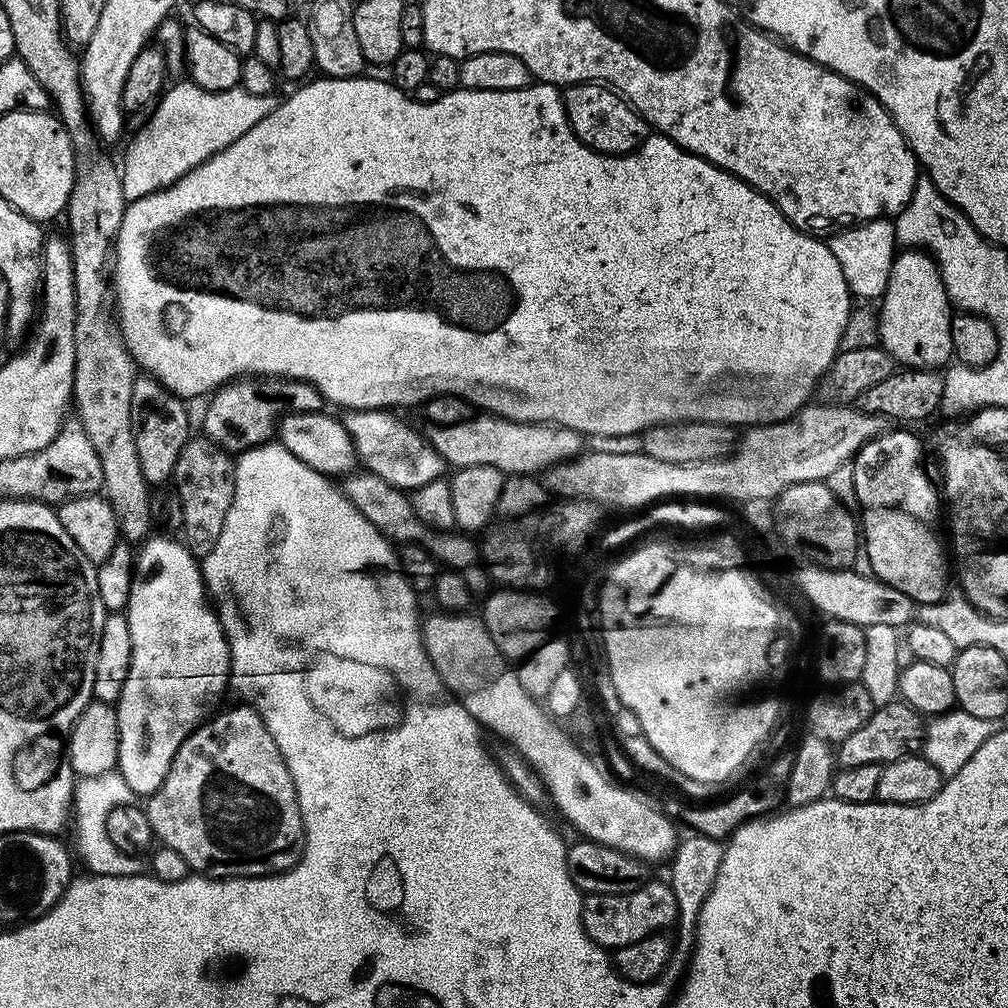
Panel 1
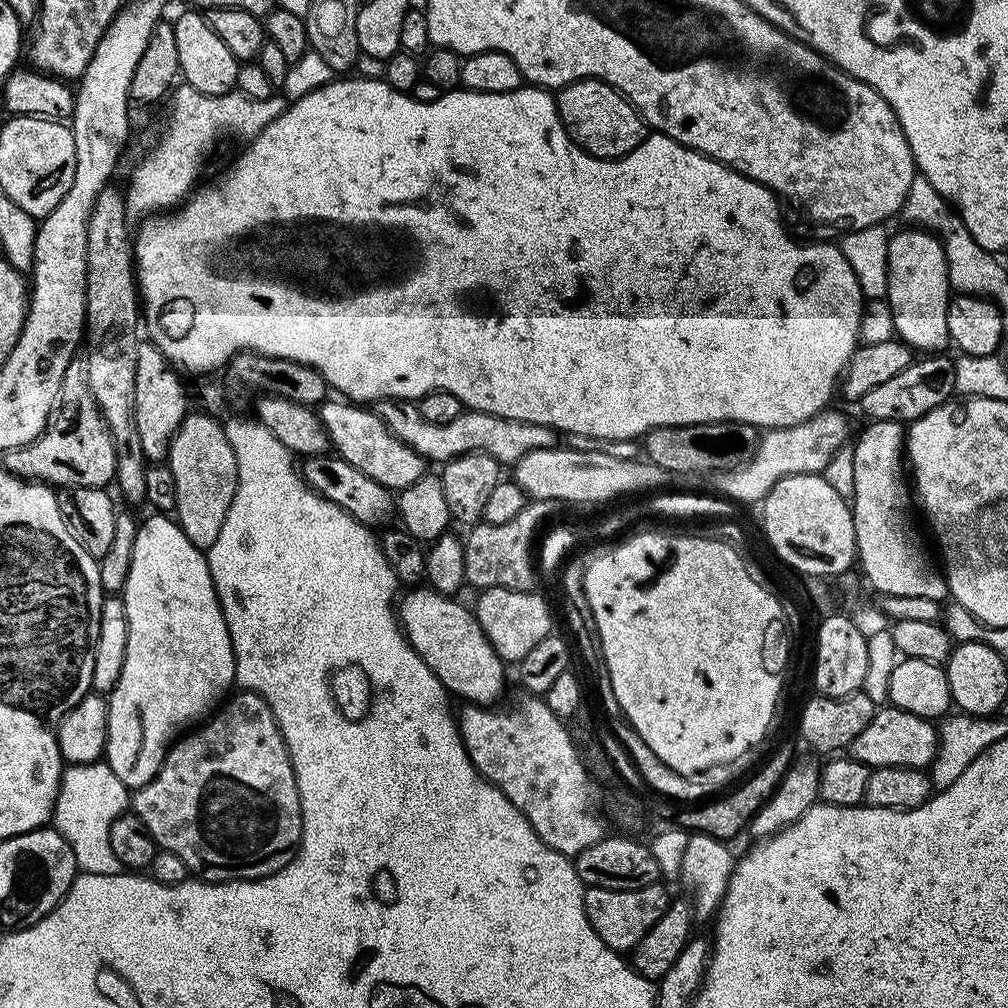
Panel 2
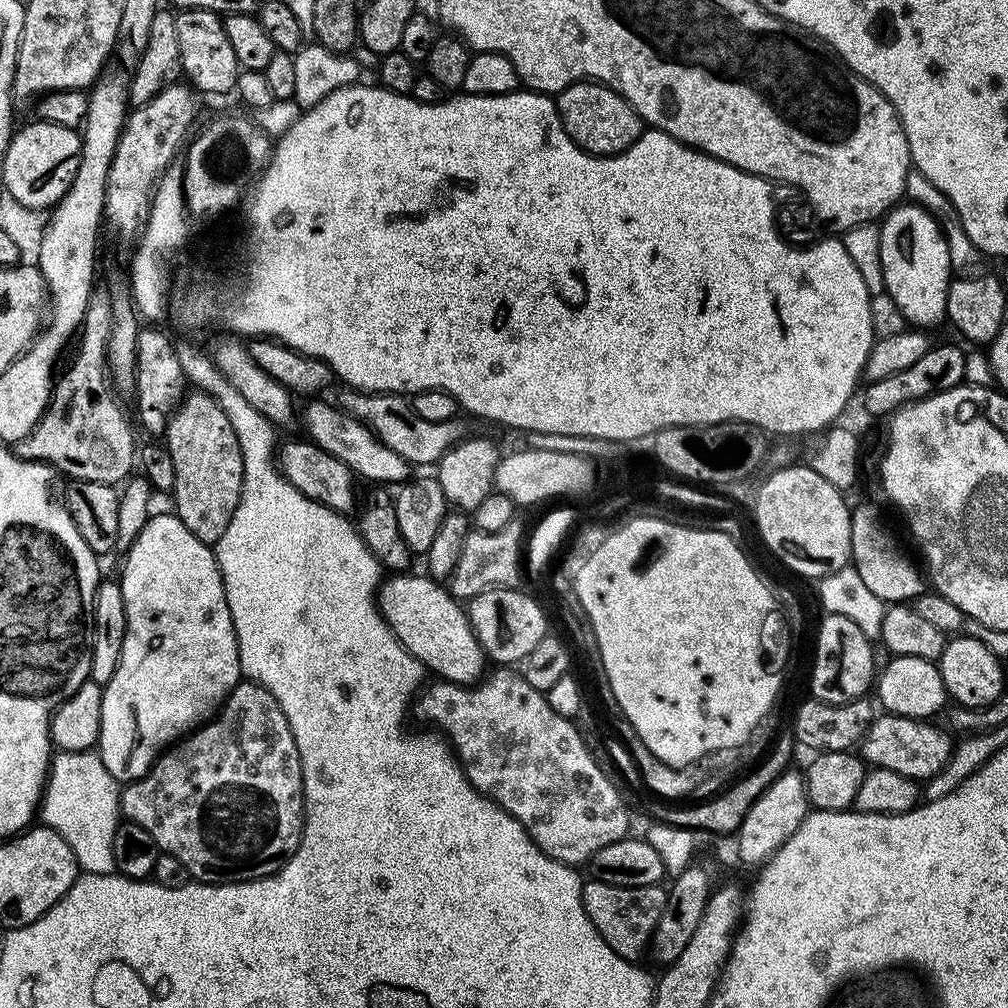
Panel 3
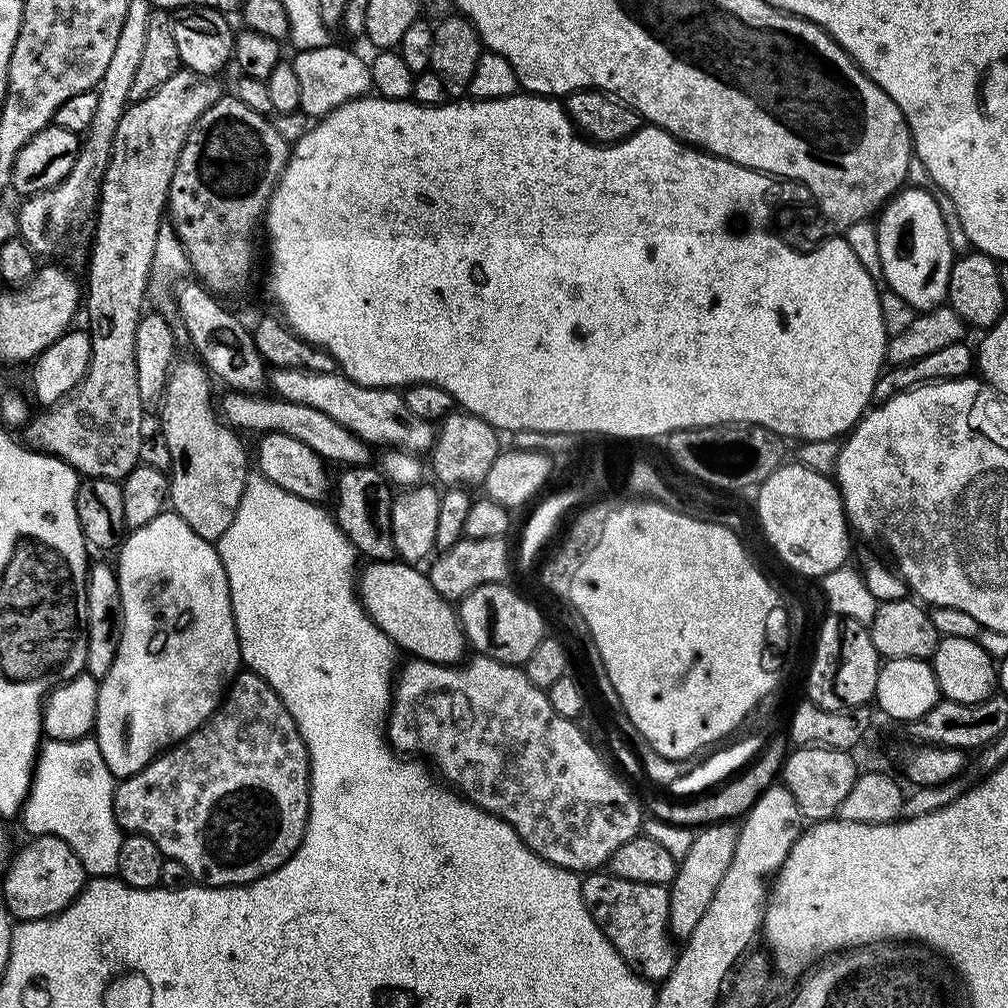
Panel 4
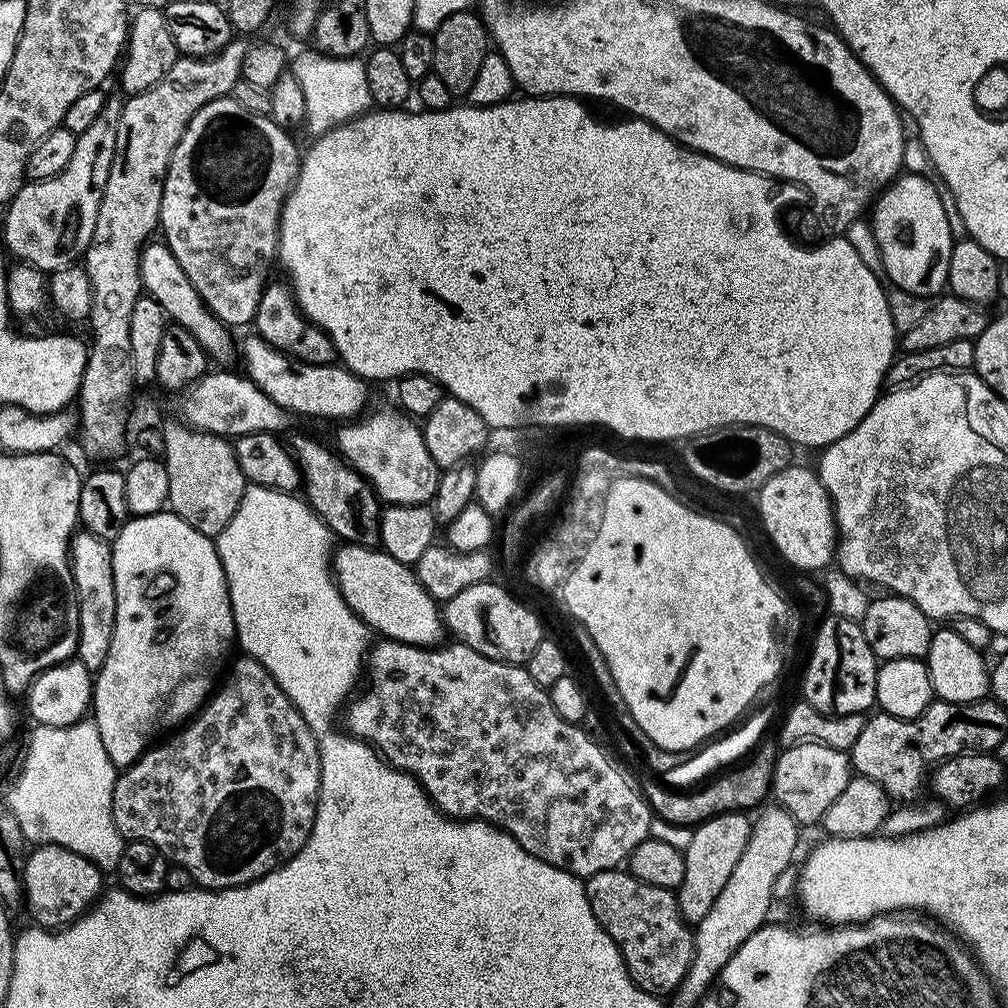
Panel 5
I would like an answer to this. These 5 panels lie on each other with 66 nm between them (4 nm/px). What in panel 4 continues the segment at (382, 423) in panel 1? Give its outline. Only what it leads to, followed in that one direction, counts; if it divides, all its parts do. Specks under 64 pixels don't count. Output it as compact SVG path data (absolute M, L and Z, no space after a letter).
M225 391L225 396L218 400L218 412L225 424L231 428L243 430L245 433L256 431L281 432L290 434L290 438L298 438L298 442L306 442L310 450L314 450L325 462L332 460L339 466L367 465L369 463L369 445L360 440L346 426L338 426L334 418L322 414L322 410L314 410L314 406L302 406L298 402L290 402L279 398L267 400L267 395L250 392Z

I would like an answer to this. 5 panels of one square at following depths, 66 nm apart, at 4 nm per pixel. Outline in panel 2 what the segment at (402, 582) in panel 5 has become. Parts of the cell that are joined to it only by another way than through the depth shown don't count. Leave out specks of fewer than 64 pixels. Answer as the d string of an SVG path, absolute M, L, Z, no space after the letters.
M416 586L405 591L398 604L398 619L400 627L404 630L404 637L410 642L410 646L430 666L430 670L442 682L442 686L448 689L453 697L461 696L464 702L472 706L492 706L504 692L504 668L505 661L494 650L494 646L486 638L482 626L478 622L475 611L464 604L459 604L459 599L444 596L427 586Z

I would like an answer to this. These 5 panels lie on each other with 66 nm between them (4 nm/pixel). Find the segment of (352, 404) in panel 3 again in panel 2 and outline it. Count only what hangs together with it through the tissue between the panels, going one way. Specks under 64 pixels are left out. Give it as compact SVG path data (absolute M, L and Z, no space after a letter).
M377 400L374 411L382 418L390 434L406 442L406 446L423 456L425 461L437 460L437 465L440 466L471 452L486 454L501 466L515 466L523 456L543 448L555 448L558 444L557 433L551 428L521 420L507 420L488 412L465 410L458 414L458 418L446 422L446 426L438 426L438 422L422 418L419 407L411 400Z

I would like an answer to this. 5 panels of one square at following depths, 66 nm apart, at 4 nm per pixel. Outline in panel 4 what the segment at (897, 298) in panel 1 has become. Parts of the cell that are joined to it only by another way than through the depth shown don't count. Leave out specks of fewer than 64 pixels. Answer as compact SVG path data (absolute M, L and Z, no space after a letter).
M905 187L884 205L875 225L887 291L906 298L906 302L920 312L941 307L948 299L954 249L950 234L946 234L946 222L942 222L942 210L938 210L931 191Z

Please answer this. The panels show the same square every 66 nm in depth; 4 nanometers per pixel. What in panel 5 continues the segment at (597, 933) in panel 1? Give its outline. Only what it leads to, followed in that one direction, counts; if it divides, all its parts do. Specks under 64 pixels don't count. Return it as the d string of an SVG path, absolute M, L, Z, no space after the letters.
M620 868L602 870L584 880L586 902L598 918L598 926L618 946L630 978L646 994L671 997L690 970L694 954L693 929L684 920L673 889L650 886Z

